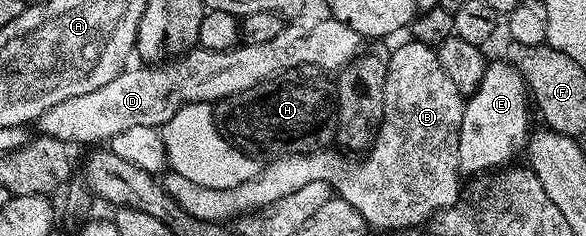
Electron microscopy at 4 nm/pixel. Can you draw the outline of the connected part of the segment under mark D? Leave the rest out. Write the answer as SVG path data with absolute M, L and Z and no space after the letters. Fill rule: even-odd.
M324 16L320 22L307 26L302 30L299 26L284 25L277 33L264 37L261 44L236 44L230 50L205 50L196 48L188 50L180 58L172 58L170 62L158 64L139 64L136 70L125 68L109 84L101 84L97 92L85 92L85 96L69 96L69 100L61 100L61 104L53 104L37 119L40 135L56 138L64 144L71 142L95 142L91 144L107 144L117 132L125 132L125 128L153 126L161 128L183 106L194 102L214 104L223 98L233 96L237 92L245 92L257 84L267 82L271 78L280 77L283 70L298 71L301 64L317 64L322 72L338 72L359 57L364 49L365 40L353 28L341 24L330 16Z

